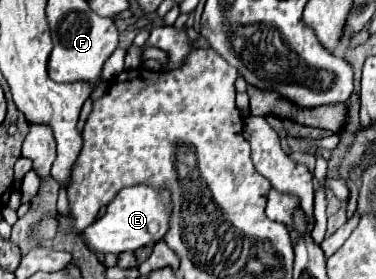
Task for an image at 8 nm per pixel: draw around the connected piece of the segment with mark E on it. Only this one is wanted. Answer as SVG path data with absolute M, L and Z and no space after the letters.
M146 185L124 187L116 193L112 203L108 203L106 213L98 217L90 227L80 233L80 239L98 253L122 253L122 251L136 251L142 245L156 243L168 229L170 217L170 195L164 195Z

